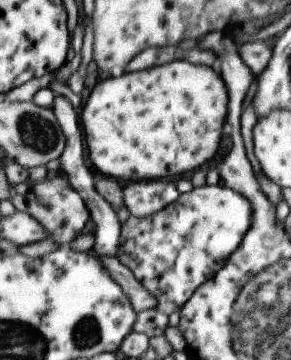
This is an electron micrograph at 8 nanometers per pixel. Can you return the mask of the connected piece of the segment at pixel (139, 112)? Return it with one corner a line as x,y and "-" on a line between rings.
182,60
98,81
92,87
80,111
80,125
90,163
94,165
94,169
100,171
101,175
115,179
121,185
126,181
154,181
178,175
188,176
184,173
198,170
198,167
206,163
218,149
220,127
228,103
226,95
222,79
211,67
208,65
196,67

